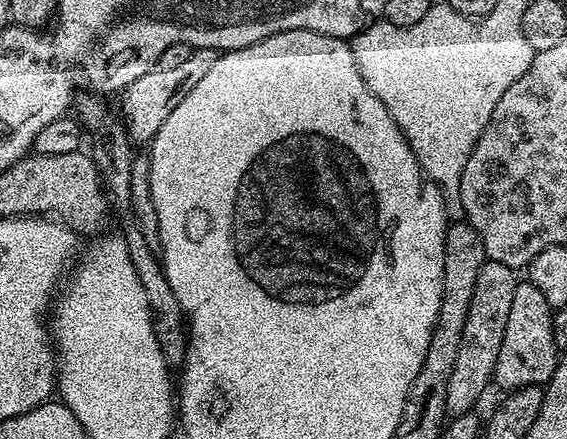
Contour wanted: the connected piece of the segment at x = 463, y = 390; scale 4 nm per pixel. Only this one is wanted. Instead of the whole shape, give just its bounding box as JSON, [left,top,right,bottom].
[446,259,519,416]

